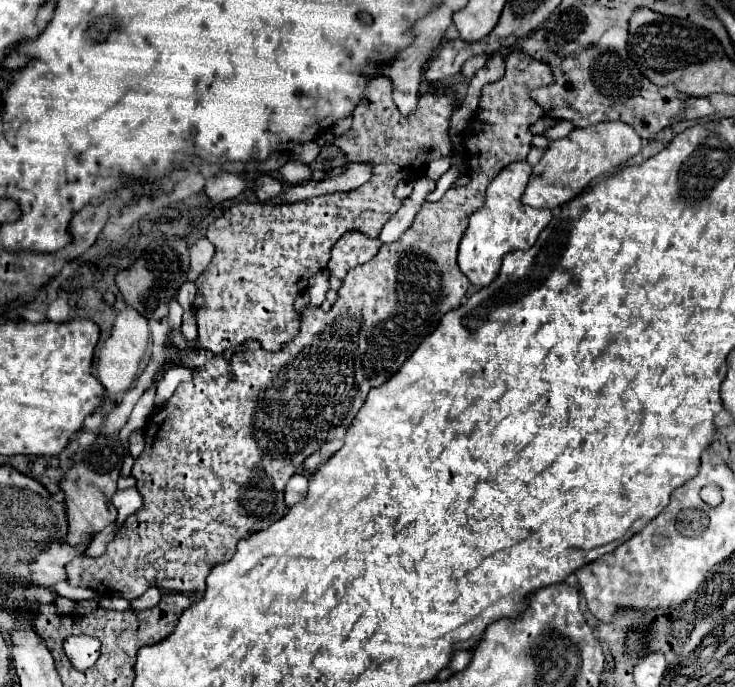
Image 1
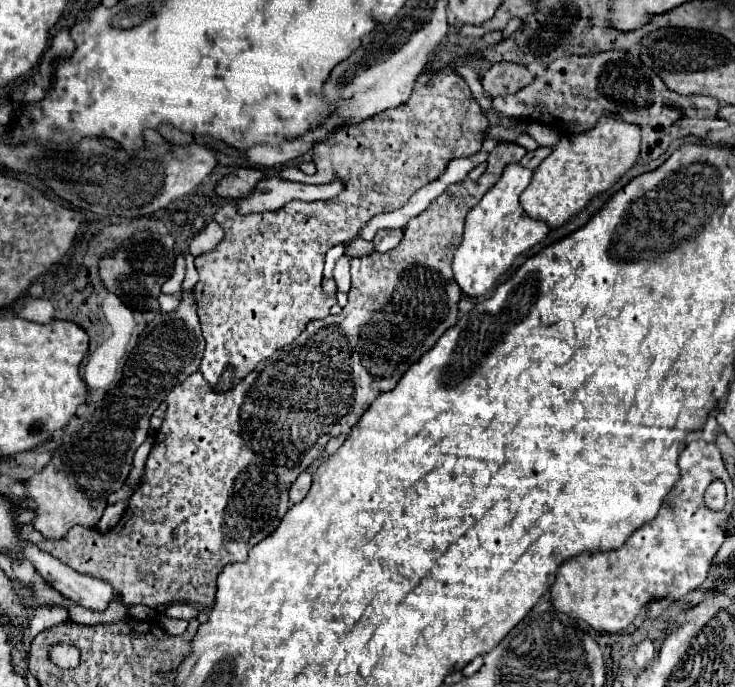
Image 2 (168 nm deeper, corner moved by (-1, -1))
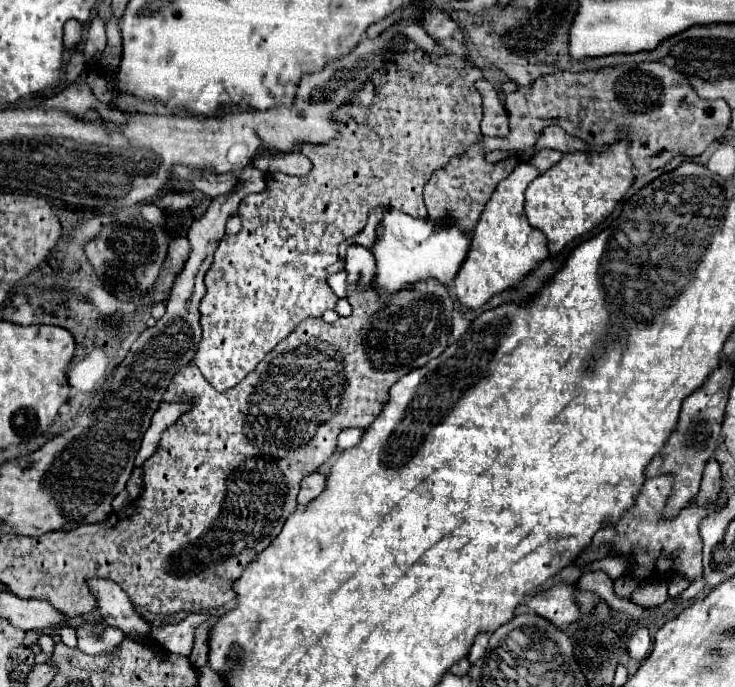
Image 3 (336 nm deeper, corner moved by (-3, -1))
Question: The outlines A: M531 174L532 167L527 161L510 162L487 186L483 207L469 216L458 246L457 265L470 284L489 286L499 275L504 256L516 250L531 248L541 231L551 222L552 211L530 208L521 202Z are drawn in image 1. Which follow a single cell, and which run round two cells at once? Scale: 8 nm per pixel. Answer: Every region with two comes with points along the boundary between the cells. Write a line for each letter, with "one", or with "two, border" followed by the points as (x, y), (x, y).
A: one

